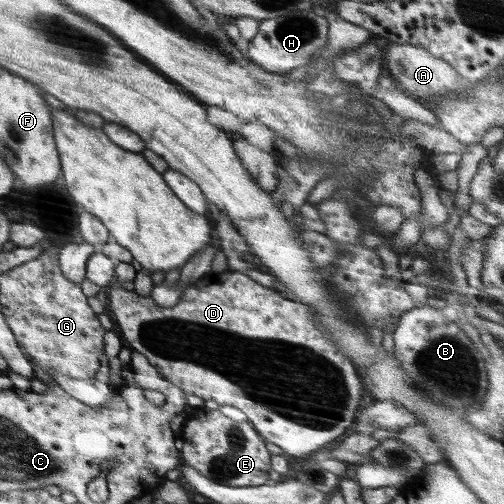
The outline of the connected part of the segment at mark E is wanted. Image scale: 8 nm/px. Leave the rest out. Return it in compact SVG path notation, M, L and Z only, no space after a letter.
M202 407L185 421L182 433L183 454L186 465L198 470L205 478L226 486L258 486L268 480L270 452L264 438L248 421L236 422L218 410Z

